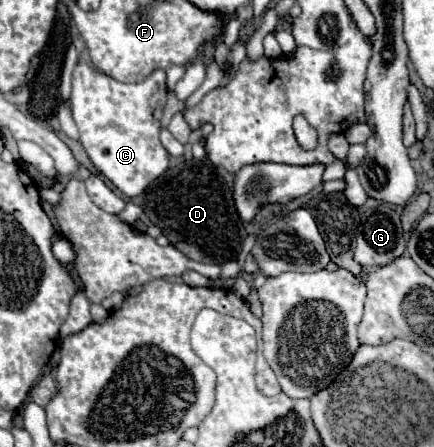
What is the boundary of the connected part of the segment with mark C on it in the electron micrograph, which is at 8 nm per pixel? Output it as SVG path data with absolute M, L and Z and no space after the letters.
M78 62L72 74L72 114L80 130L80 142L92 160L92 164L128 198L134 198L146 190L146 186L162 176L168 168L168 152L160 144L160 118L166 104L166 74L164 70L154 70L144 82L124 84L84 62Z

